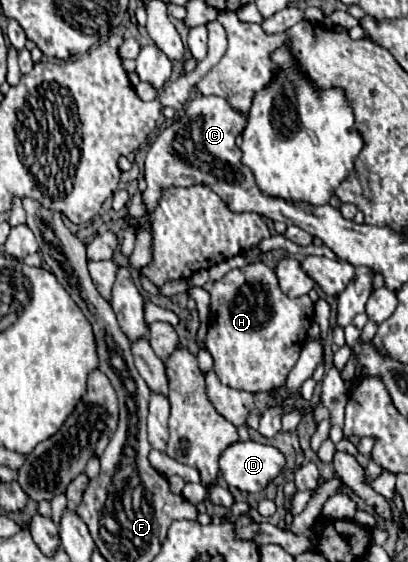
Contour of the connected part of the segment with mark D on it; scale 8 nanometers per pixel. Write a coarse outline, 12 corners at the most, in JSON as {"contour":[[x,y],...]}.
{"contour":[[253,440],[231,444],[221,476],[261,492],[285,466],[283,454]]}

